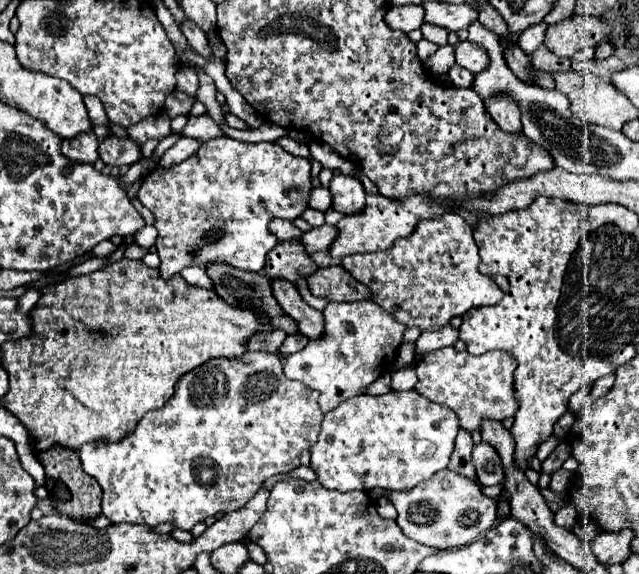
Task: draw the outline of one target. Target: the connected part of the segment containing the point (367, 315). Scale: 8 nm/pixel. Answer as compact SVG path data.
M328 302L324 308L324 336L308 340L306 348L290 354L284 362L284 374L300 380L308 388L320 392L320 408L324 414L338 408L340 402L358 396L368 384L392 370L396 350L402 344L404 324L394 320L376 302Z

